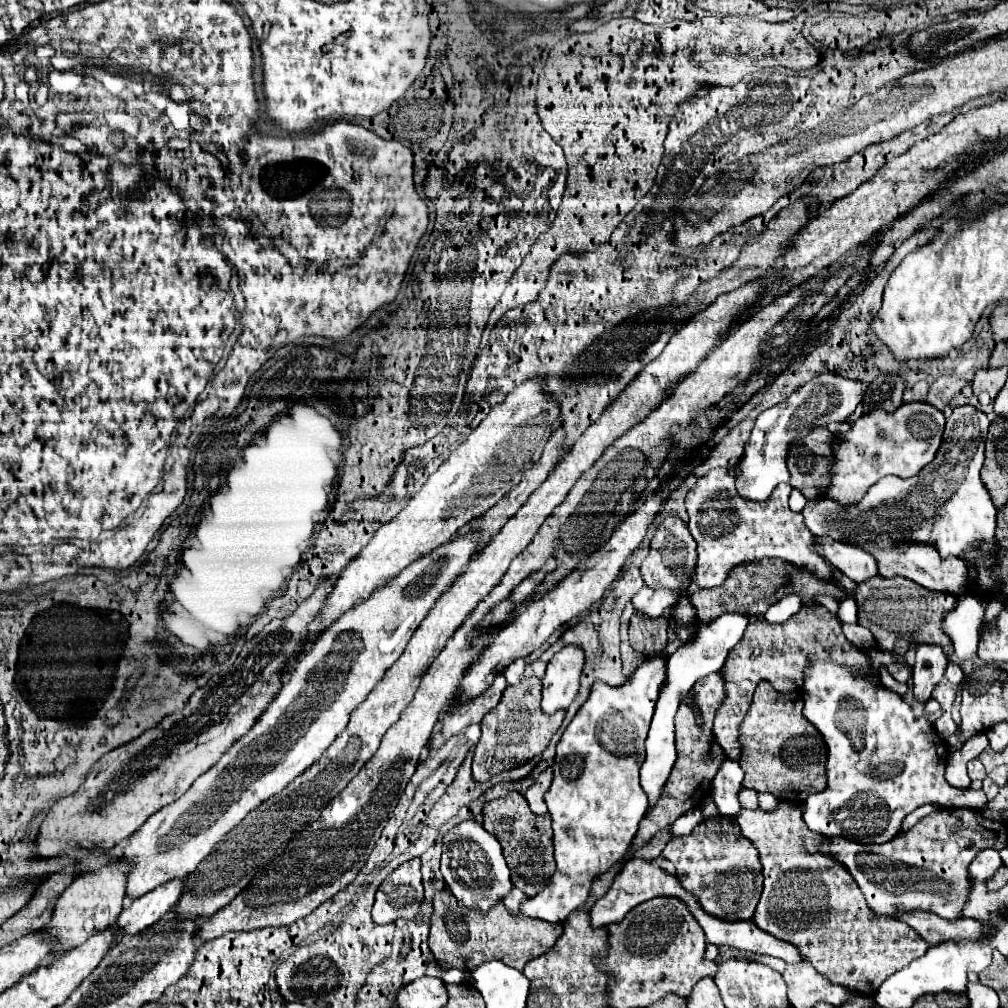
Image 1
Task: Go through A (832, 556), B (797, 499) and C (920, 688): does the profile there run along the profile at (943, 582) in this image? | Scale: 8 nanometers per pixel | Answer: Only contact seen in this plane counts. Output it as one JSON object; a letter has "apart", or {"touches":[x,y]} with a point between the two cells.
{"A":{"touches":[875,559]},"B":{"touches":[919,545]},"C":"apart"}

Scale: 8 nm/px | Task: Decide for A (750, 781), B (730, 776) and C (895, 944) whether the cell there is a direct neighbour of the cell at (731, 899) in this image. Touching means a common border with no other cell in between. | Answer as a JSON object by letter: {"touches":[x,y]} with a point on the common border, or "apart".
{"A":"apart","B":{"touches":[728,816]},"C":{"touches":[758,860]}}

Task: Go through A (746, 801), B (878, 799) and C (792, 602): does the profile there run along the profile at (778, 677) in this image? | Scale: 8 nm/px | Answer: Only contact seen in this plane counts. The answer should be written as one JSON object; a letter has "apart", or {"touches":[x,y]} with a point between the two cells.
{"A":"apart","B":{"touches":[833,662]},"C":{"touches":[780,622]}}

